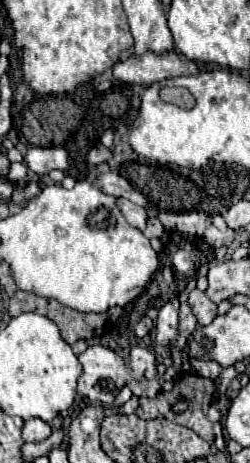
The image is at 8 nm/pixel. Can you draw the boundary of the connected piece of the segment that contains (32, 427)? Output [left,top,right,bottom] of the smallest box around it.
[22,419,50,443]

